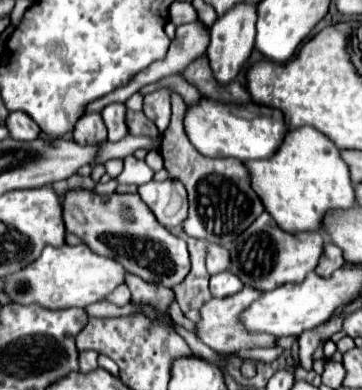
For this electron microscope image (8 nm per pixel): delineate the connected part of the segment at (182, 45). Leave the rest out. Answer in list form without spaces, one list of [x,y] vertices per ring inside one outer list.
[[[192,21],[192,23],[180,25],[176,29],[176,37],[174,37],[164,61],[152,63],[148,69],[138,73],[128,85],[124,85],[124,87],[112,91],[110,95],[90,103],[88,111],[102,111],[102,107],[106,107],[108,103],[116,103],[116,101],[126,103],[126,99],[130,95],[134,95],[140,87],[144,87],[148,83],[156,83],[162,77],[176,75],[178,71],[182,71],[186,67],[186,63],[204,55],[208,49],[208,43],[210,43],[210,35],[208,35],[208,27],[204,23]]]

